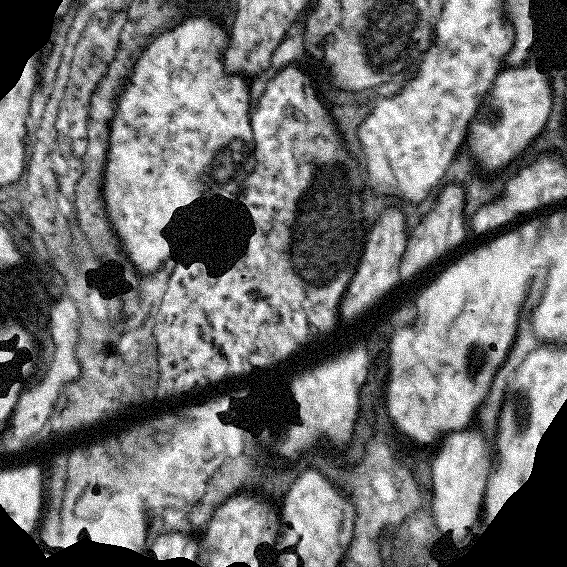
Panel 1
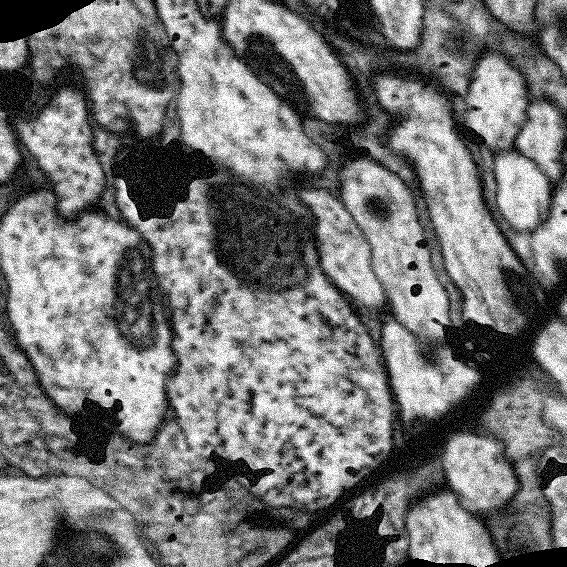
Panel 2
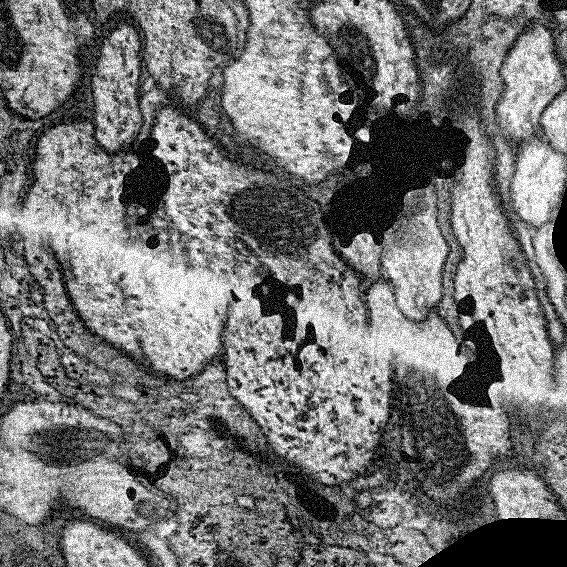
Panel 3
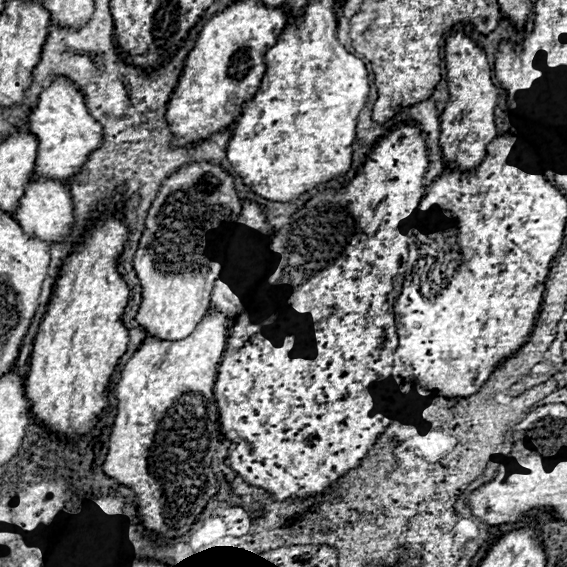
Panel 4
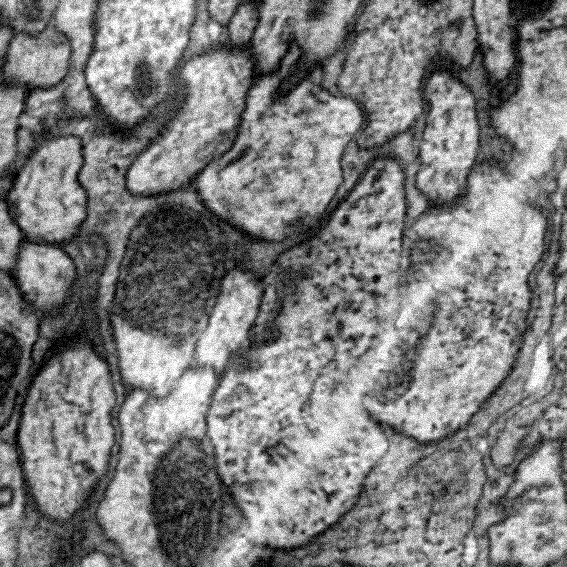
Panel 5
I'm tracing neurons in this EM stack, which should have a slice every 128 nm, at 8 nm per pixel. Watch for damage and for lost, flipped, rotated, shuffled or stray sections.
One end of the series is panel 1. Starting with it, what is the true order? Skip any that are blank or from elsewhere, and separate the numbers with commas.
1, 2, 3, 4, 5

